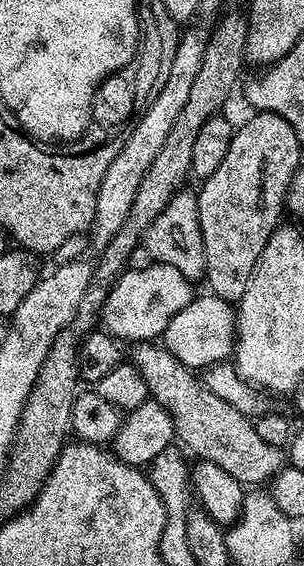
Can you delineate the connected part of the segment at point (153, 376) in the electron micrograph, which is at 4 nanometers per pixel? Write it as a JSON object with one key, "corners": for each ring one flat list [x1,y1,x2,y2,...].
{"corners":[[137,342,132,345,131,363,143,374,150,397,157,400,171,414,173,435,180,447,197,460,215,462,246,486,261,486,272,481,283,467,282,449,267,446,259,434,255,434,253,420,239,414,235,406,227,406,223,398,211,394,194,369,183,366,175,354,166,350,161,342]]}

